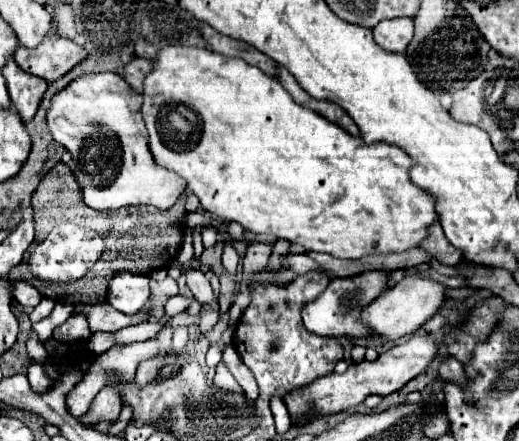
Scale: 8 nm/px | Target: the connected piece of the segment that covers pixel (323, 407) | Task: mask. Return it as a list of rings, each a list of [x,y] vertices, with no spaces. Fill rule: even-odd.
[[[430,333],[412,335],[406,343],[394,345],[388,351],[380,353],[376,361],[362,361],[362,363],[350,365],[342,375],[338,375],[338,373],[324,375],[324,377],[312,381],[306,389],[296,389],[294,393],[288,393],[284,397],[284,403],[286,403],[288,413],[292,417],[292,423],[296,425],[300,421],[300,417],[304,415],[308,405],[314,405],[318,411],[318,417],[322,417],[322,415],[332,415],[332,413],[354,409],[372,393],[374,395],[388,395],[392,391],[398,391],[410,379],[414,379],[416,375],[426,371],[426,367],[434,361],[436,353],[438,353],[438,345]]]

